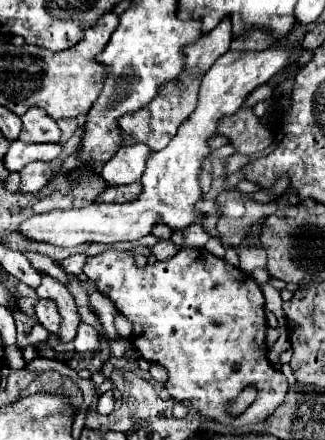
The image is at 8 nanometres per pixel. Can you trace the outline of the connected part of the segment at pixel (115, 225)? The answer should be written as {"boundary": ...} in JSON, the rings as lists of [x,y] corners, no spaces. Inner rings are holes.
{"boundary":[[[276,42],[272,46],[266,46],[258,52],[226,52],[214,66],[206,72],[198,106],[188,116],[186,122],[178,128],[178,134],[172,138],[172,142],[158,152],[152,152],[146,164],[146,170],[140,178],[144,190],[134,202],[126,204],[90,204],[86,208],[72,208],[72,210],[52,210],[46,214],[32,216],[26,220],[20,230],[26,238],[36,242],[48,242],[56,246],[78,246],[78,244],[114,244],[114,242],[134,242],[142,236],[150,234],[150,228],[156,222],[168,224],[172,230],[184,230],[186,226],[198,222],[202,212],[194,210],[194,204],[200,200],[202,190],[198,186],[198,172],[202,160],[210,154],[206,148],[206,140],[216,134],[216,122],[222,116],[234,114],[244,98],[256,88],[266,84],[278,70],[282,70],[298,52],[302,50],[302,44],[290,44],[290,42]]]}

